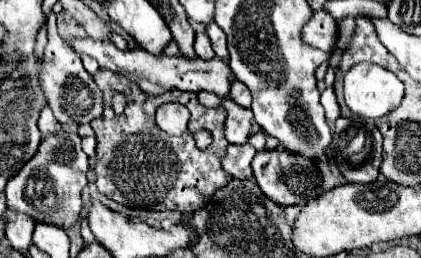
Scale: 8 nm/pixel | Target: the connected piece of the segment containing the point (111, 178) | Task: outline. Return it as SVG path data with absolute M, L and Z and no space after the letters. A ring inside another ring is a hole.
M98 70L94 74L94 82L104 94L104 114L102 118L90 122L96 134L96 186L102 194L120 202L128 208L144 208L144 210L178 210L182 214L192 214L202 208L214 190L222 188L230 182L230 174L226 174L220 166L222 154L226 154L226 138L224 138L224 118L226 112L222 108L206 108L198 102L194 92L168 90L160 96L150 96L142 92L132 80L122 74L114 74L112 70ZM112 92L124 92L128 98L128 106L124 114L114 114L110 108ZM166 100L178 100L180 104L190 108L188 130L182 136L168 136L154 122L156 108ZM192 130L210 130L214 142L206 150L196 150Z

